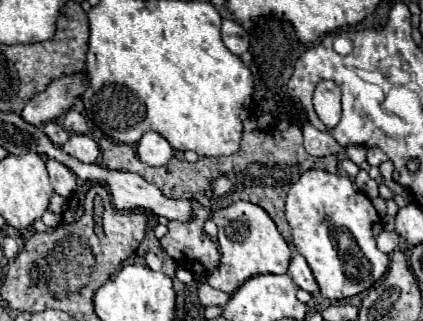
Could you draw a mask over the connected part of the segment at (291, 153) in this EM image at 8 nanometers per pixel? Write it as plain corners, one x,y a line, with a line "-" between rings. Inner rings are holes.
290,126
284,132
262,132
262,130
256,130
250,134
246,132
242,136
240,150
230,154
230,156
218,156
218,158
202,156
194,164
186,162
186,160
172,158
168,164
158,166
158,168
144,164
132,152
132,146
128,146
128,144
112,142
108,138
102,138
98,144
102,148
102,160
104,160
106,168
136,172
144,180
150,180
152,184
158,182
158,188
160,188
160,192
164,192
164,196
184,198
188,194
210,210
226,208
228,204
238,202
238,200
246,200
246,202
252,202
252,204
266,208
266,212
270,214
270,218
274,220
276,228
280,230
280,234
284,236
284,240
288,244
292,240
292,230
290,230
290,224
286,220
284,198
288,194
290,184
300,178
298,174
312,170
312,168
320,168
326,172
338,170
338,158
336,156
314,158
304,150
302,130
298,126

